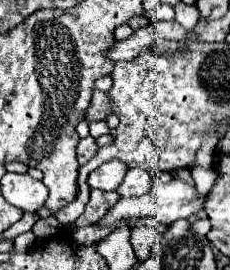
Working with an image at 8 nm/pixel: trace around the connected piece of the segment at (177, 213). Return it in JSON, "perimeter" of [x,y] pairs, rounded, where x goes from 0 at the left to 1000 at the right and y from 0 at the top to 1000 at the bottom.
{"perimeter":[[[743,663],[726,678],[665,678],[665,693],[613,722],[613,730],[552,730],[552,737],[517,737],[509,759],[491,759],[491,774],[474,774],[474,789],[457,796],[457,811],[439,811],[430,833],[483,833],[491,819],[509,811],[535,811],[535,804],[674,804],[700,833],[735,833],[770,811],[796,811],[796,804],[830,804],[848,796],[857,781],[883,774],[900,744],[900,722],[857,722],[848,707],[848,685],[822,685],[787,663]]]}

